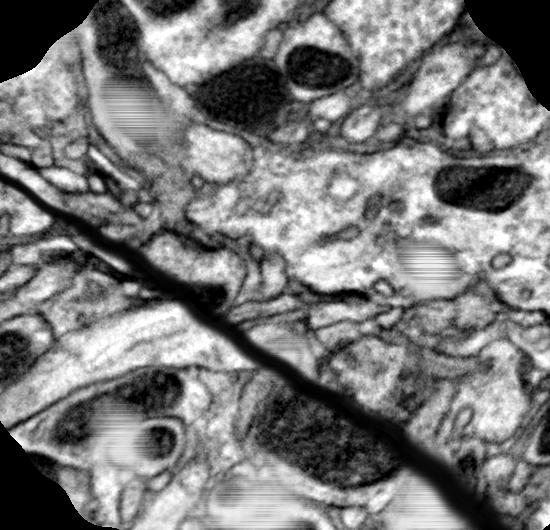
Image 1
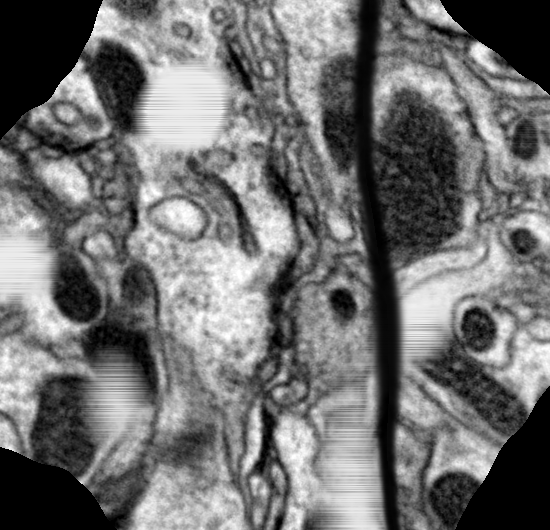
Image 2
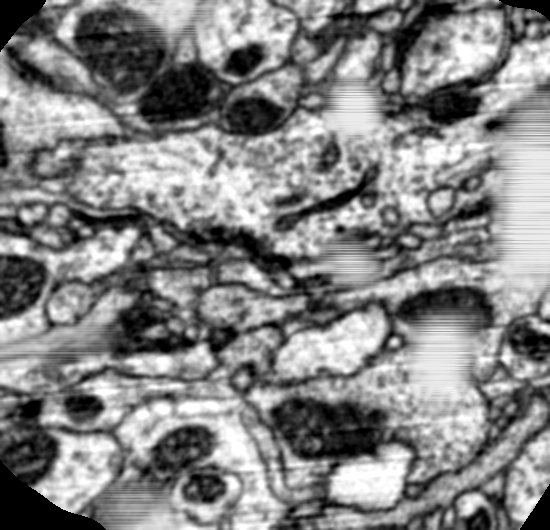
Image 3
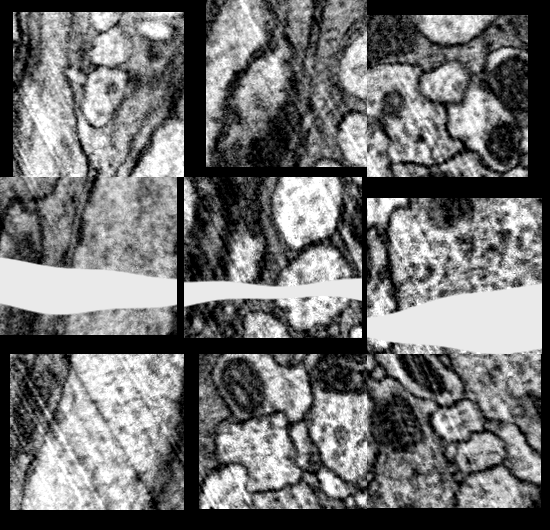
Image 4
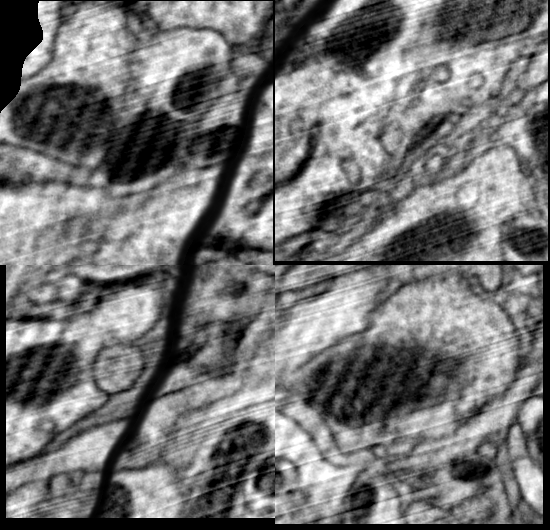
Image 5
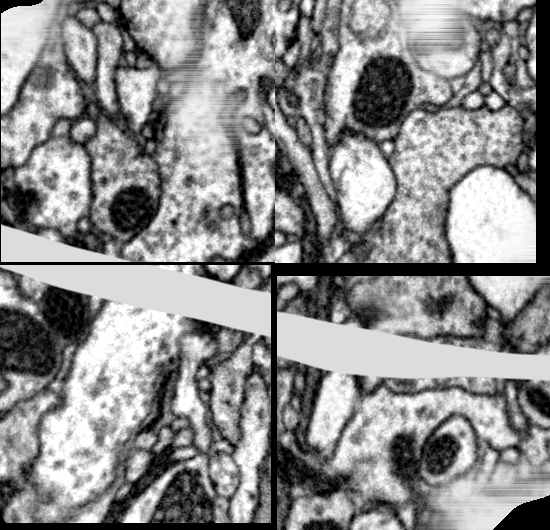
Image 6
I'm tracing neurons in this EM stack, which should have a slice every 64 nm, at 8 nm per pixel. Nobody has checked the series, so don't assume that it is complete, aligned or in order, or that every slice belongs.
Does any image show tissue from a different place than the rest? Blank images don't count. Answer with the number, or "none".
4

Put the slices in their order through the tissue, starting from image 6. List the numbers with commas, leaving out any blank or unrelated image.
6, 3, 5, 2, 1

